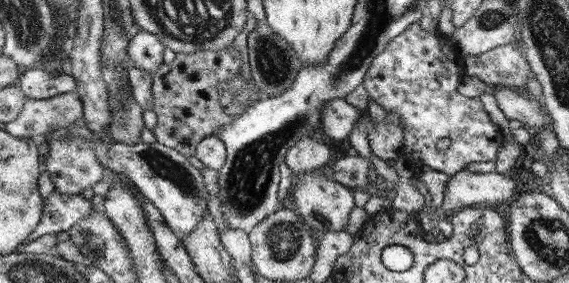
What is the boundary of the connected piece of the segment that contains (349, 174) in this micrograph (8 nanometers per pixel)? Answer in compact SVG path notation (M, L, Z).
M363 156L341 158L333 166L333 180L349 188L367 186L371 167L371 160Z

